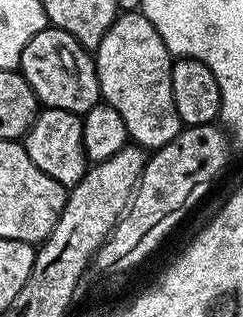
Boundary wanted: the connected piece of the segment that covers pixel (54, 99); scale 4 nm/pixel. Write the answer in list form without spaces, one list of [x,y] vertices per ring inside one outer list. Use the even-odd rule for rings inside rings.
[[[47,26],[39,30],[39,34],[35,34],[35,38],[31,38],[23,50],[19,71],[46,108],[84,114],[102,103],[96,59],[90,49],[71,38],[71,34],[62,28]]]

